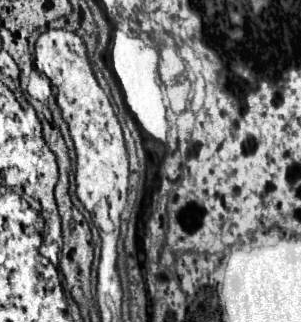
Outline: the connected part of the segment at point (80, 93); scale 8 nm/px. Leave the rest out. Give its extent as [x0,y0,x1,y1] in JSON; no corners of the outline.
[34,29,128,227]

